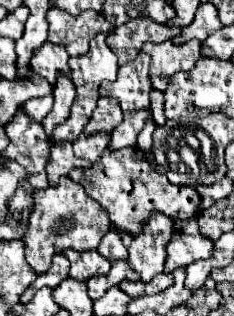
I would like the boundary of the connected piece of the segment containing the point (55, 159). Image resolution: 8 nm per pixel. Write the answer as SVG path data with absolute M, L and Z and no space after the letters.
M59 141L59 145L51 145L51 163L47 165L49 183L57 185L59 177L65 177L75 167L89 167L91 163L85 159L77 159L73 155L69 141Z

